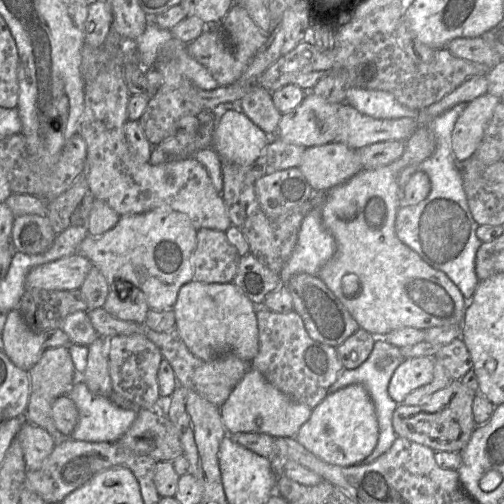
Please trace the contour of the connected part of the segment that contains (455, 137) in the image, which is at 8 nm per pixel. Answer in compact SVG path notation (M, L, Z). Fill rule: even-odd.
M486 93L470 101L461 113L452 132L452 151L458 163L469 159L477 150L501 100Z

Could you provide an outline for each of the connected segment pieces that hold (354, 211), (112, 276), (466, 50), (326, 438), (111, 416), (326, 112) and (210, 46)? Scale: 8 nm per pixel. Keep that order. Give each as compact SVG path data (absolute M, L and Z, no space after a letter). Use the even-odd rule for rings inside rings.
M428 126L419 128L406 141L405 151L396 161L376 169L362 168L342 184L322 196L321 218L336 242L334 255L321 267L317 276L341 301L359 327L375 337L405 327L428 330L433 327L461 327L467 301L459 288L442 271L427 264L414 250L402 243L395 233L395 220L401 205L398 175L407 166L418 165L436 149L436 138Z
M159 207L139 214L119 217L117 224L100 236L87 235L78 247L78 254L87 258L105 278L109 291L117 290L118 279L131 283L143 292L150 309L173 309L180 288L193 280L191 256L196 248L197 230L189 217L168 207Z
M483 37L455 38L447 43L447 49L455 56L469 61L495 67L502 57L498 54Z
M351 384L325 398L312 409L309 419L300 427L295 440L321 460L342 467L360 464L367 458L379 437L374 403L360 384Z
M81 378L77 379L72 385L71 390L67 394L68 397L75 403L78 413L79 419L78 423L70 435L71 439L78 441L86 441L86 442L117 442L130 428L137 417L138 409L144 408L130 408L123 409L112 403L108 398L92 393L86 384L81 380Z
M306 91L303 101L296 108L281 114L274 136L305 148L335 141L339 130L338 108L339 104L330 103L311 91Z
M233 4L219 24L207 26L196 40L187 44L187 51L192 58L210 72L219 86L227 86L241 77L251 59L266 40L267 34L261 31L246 9Z

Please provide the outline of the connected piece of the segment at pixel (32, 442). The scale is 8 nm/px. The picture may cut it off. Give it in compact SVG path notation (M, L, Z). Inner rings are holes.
M28 421L22 424L17 438L23 451L27 470L38 470L55 448L51 435L45 429Z

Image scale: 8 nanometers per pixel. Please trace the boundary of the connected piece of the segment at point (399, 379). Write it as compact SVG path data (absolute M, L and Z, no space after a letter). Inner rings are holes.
M433 357L404 359L390 379L389 396L397 404L402 404L411 392L432 381L434 366L435 359Z

